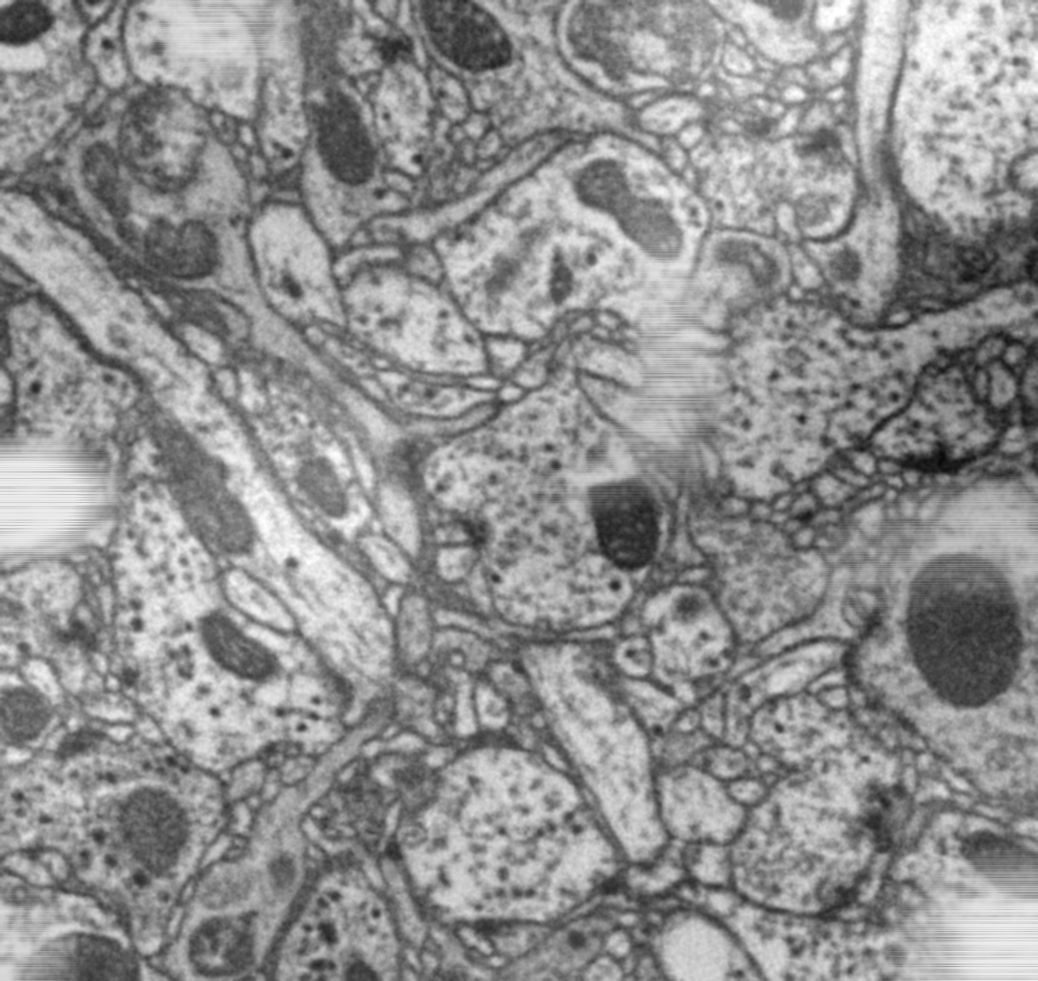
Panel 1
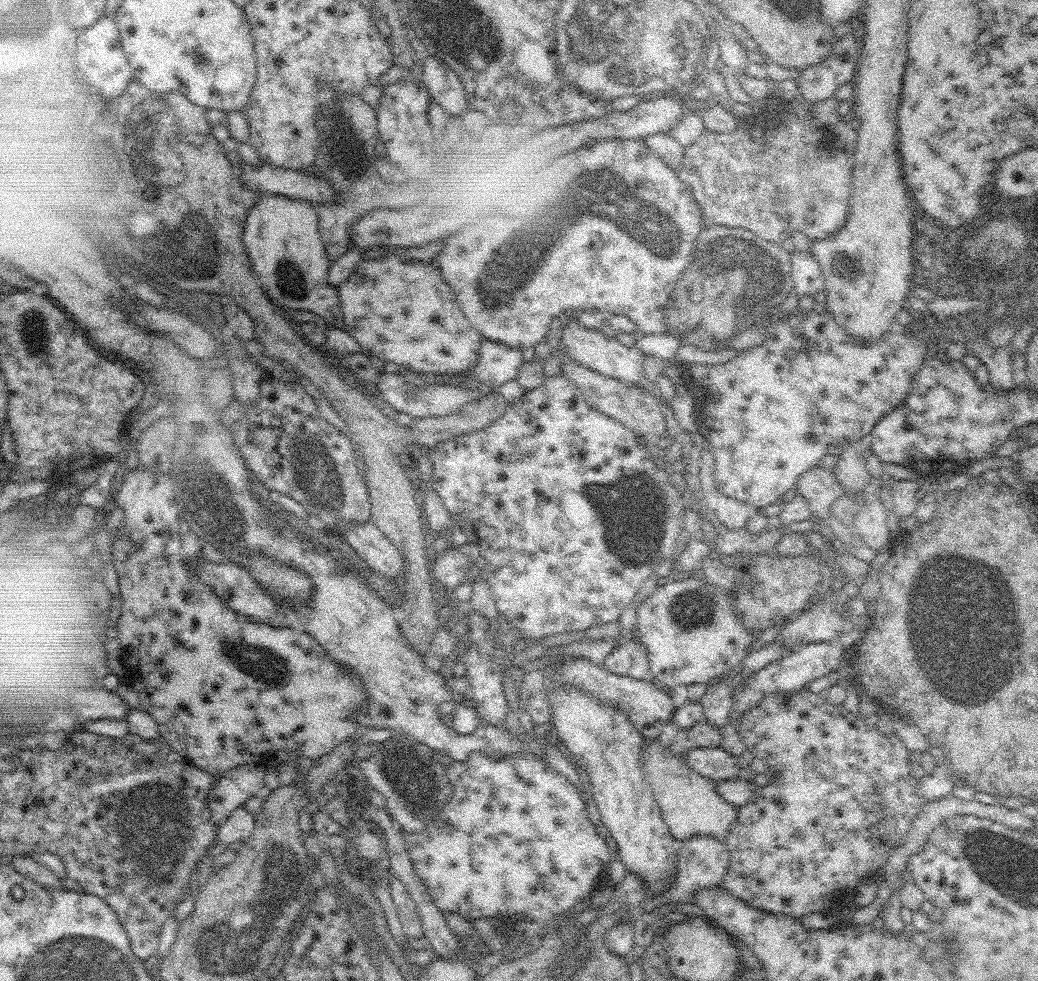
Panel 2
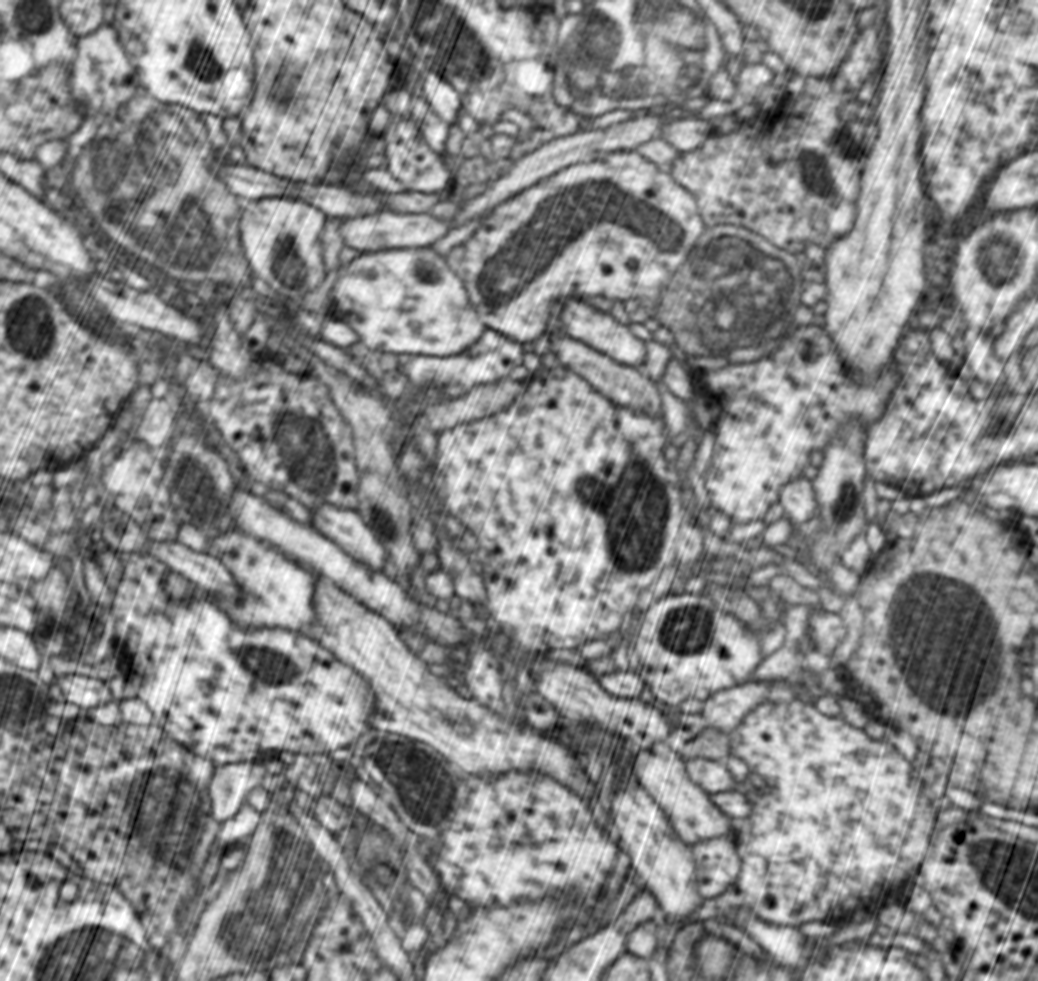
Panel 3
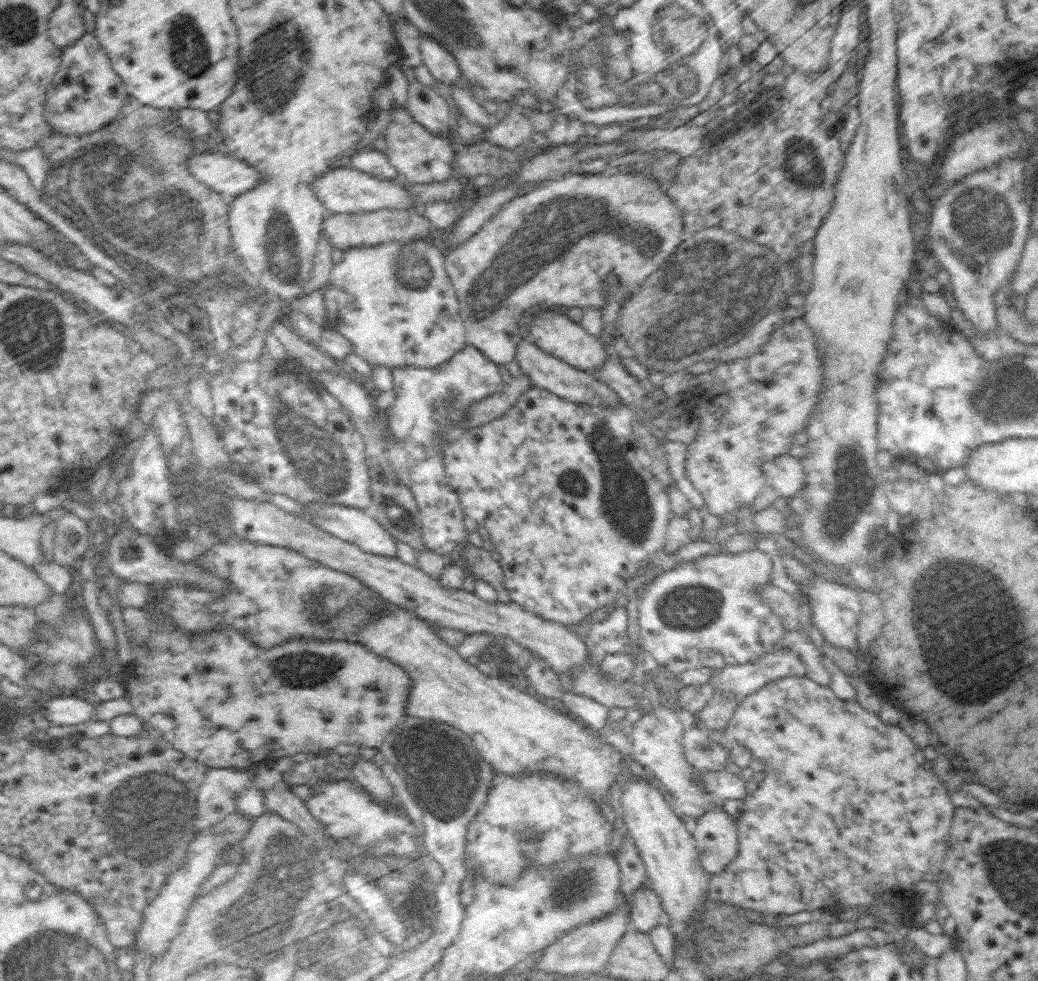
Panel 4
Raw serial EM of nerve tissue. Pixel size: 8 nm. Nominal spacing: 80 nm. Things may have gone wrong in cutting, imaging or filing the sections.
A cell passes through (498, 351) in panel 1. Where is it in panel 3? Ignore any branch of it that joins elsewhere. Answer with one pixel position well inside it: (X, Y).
(432, 379)

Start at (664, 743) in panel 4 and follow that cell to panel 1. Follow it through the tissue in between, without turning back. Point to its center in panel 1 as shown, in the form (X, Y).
(695, 805)

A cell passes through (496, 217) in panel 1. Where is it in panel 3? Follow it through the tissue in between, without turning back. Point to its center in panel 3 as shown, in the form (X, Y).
(610, 227)

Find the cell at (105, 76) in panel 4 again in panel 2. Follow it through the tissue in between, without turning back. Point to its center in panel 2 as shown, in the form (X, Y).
(100, 67)

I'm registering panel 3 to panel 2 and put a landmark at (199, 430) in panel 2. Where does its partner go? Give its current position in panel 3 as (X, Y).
(190, 417)

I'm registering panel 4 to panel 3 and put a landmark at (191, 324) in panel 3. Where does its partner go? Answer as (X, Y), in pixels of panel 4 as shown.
(189, 329)

